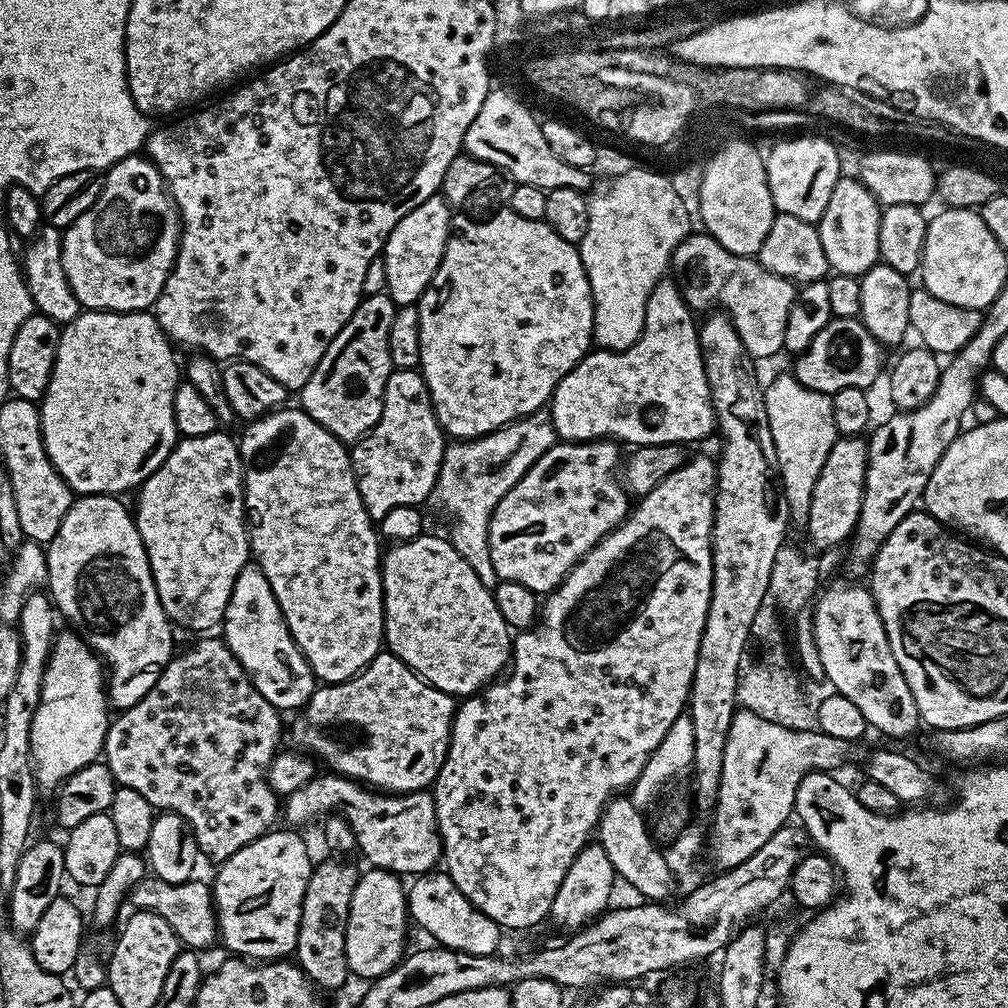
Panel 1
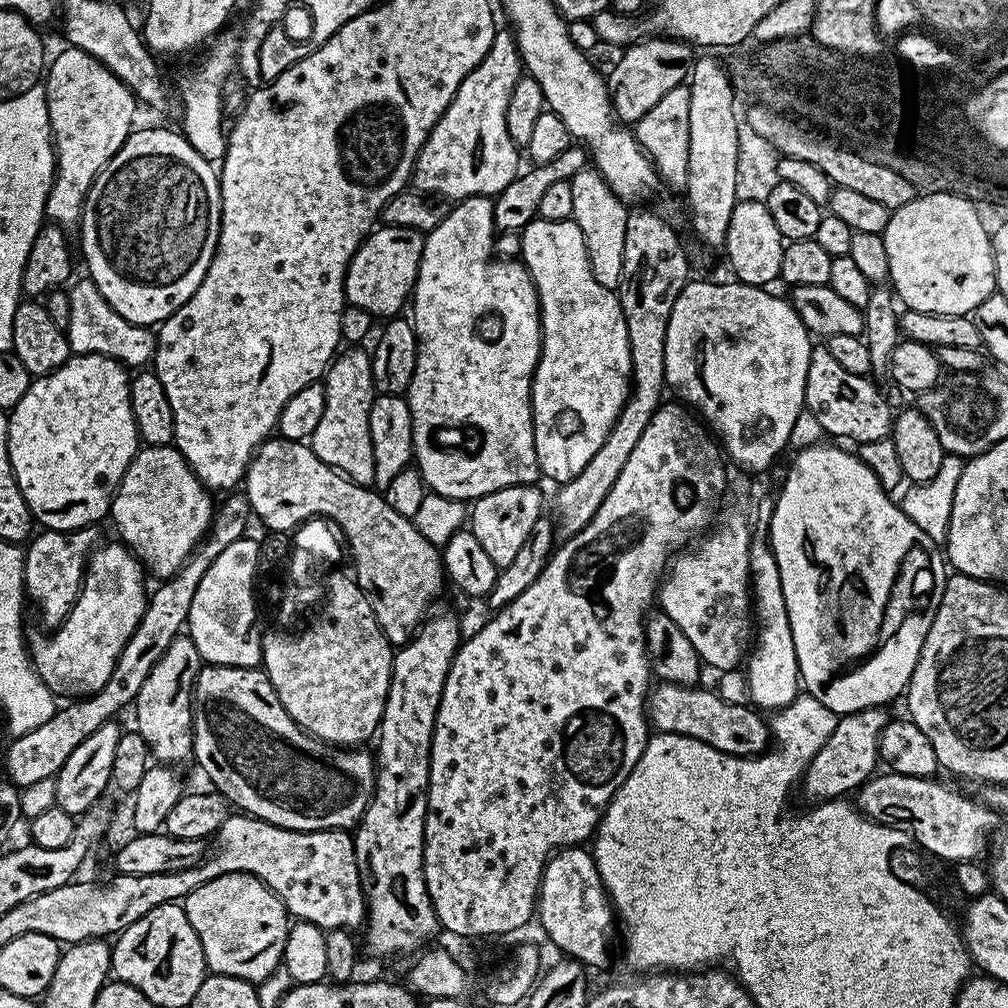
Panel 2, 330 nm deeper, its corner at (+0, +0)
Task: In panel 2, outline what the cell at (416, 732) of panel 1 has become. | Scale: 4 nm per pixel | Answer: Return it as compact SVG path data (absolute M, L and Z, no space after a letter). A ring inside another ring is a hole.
M204 666L196 675L194 689L194 711L192 714L192 756L200 763L202 771L208 775L208 780L213 789L218 792L229 805L237 804L241 813L256 816L259 820L270 822L279 828L294 830L295 832L321 832L338 828L341 830L355 829L360 819L364 817L364 811L368 809L368 803L372 795L376 793L376 761L371 751L361 750L356 746L337 746L327 744L324 740L317 740L310 733L304 731L290 718L290 714L282 706L270 678L260 668L221 668L219 666Z

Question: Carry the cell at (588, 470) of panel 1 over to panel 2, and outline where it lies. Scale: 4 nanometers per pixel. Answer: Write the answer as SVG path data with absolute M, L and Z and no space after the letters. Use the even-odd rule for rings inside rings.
M515 484L486 494L471 505L470 531L474 534L474 538L478 538L478 542L482 542L482 550L490 554L497 569L510 566L510 562L514 562L518 550L522 550L522 542L526 542L530 530L534 530L534 522L541 519L538 489L536 486Z

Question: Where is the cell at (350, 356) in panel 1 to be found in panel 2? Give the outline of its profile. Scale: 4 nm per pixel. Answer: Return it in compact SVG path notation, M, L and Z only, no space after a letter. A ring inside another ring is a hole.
M348 346L328 365L324 384L324 409L322 422L310 438L310 446L322 462L356 484L371 485L374 481L374 450L370 438L370 410L376 383L372 377L372 358L360 346Z

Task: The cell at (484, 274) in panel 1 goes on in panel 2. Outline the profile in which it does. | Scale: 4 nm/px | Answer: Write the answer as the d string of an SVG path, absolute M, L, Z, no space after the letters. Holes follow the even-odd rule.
M468 196L449 207L448 213L424 237L420 269L416 275L414 295L410 300L410 320L416 329L416 369L406 399L408 409L412 412L414 464L424 477L425 485L435 495L465 502L475 502L499 488L509 488L515 484L532 486L541 479L540 463L536 457L536 439L532 433L532 375L536 373L536 363L540 361L540 298L532 285L532 275L519 259L492 260L492 235L497 235L498 232L496 221L492 219L493 207L494 200L490 196Z

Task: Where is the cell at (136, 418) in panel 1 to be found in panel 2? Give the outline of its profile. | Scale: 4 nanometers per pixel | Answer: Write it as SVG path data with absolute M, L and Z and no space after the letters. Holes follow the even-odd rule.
M72 354L60 368L54 369L48 375L33 379L32 384L22 394L22 398L11 409L8 418L8 457L12 463L12 475L16 477L16 485L20 487L28 508L32 511L35 523L53 532L73 532L79 528L99 525L99 520L109 515L112 506L112 497L115 496L120 480L124 477L124 471L128 469L128 461L132 459L138 448L138 433L136 423L132 417L132 399L128 393L130 376L125 365L118 360L111 360L109 356L102 354Z

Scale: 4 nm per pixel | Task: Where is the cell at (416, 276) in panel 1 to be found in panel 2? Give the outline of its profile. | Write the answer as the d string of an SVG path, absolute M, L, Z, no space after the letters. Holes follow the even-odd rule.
M380 226L375 229L352 255L348 264L348 273L344 276L344 294L347 303L353 308L366 310L374 318L392 318L400 307L409 303L416 286L416 275L420 269L420 259L424 249L425 233L407 227Z

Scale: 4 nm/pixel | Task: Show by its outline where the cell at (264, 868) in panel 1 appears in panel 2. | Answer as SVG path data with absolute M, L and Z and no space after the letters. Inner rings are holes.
M249 872L222 874L194 890L182 901L186 918L202 942L209 973L259 982L281 967L290 927L284 903Z

